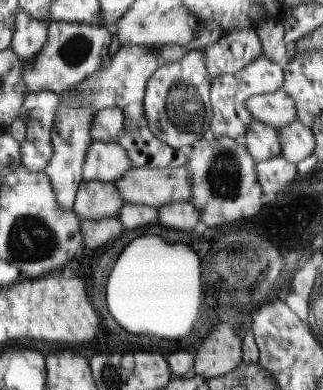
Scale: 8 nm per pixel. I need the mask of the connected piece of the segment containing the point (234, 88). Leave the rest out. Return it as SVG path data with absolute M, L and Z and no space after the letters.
M265 55L255 58L249 65L232 74L217 76L213 79L210 88L210 102L213 115L209 122L209 127L214 133L214 137L231 137L236 139L239 135L244 135L254 117L246 109L245 103L248 97L261 95L262 93L273 93L281 89L284 84L284 67L267 59Z

